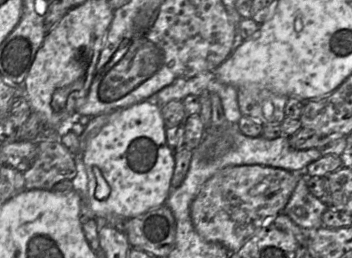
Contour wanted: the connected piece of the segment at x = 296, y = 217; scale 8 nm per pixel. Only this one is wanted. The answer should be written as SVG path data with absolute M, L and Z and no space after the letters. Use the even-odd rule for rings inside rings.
M304 174L299 179L282 213L289 216L301 228L317 230L323 226L322 216L328 207L310 193L307 176Z

